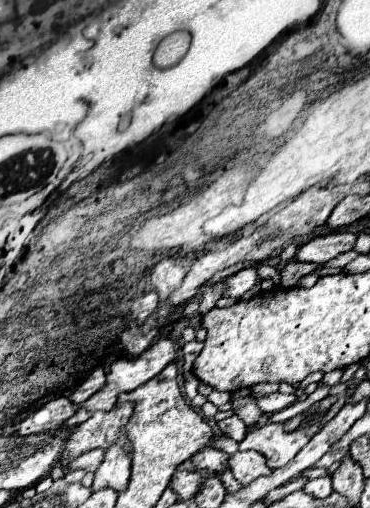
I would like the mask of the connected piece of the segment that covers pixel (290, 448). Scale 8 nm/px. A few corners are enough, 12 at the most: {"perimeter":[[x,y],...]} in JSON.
{"perimeter":[[346,400],[326,414],[308,412],[304,426],[286,432],[284,422],[270,422],[248,432],[240,450],[266,456],[280,468],[330,422]]}

